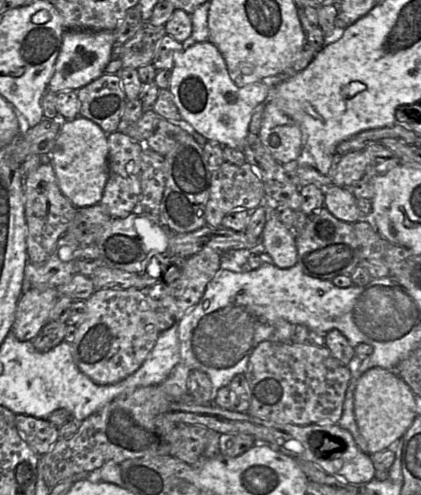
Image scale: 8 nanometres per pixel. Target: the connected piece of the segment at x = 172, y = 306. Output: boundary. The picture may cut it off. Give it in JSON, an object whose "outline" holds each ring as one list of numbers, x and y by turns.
{"outline":[[206,248,199,253,196,253,186,259,181,276,171,283,160,282,145,290,146,295,150,299,150,305,156,314,159,331,165,331,171,328,175,323,178,323,181,318,199,302,203,296,207,285,214,279,220,268,221,256,224,253,219,253,211,248]]}

